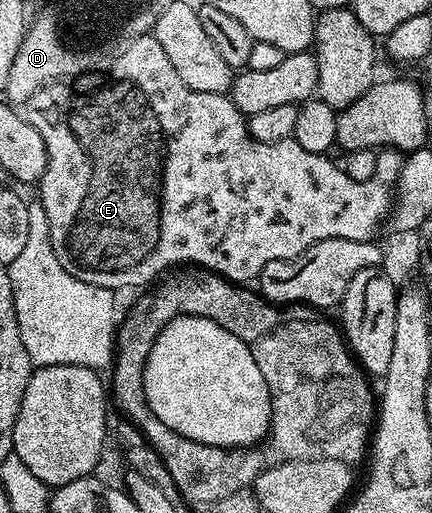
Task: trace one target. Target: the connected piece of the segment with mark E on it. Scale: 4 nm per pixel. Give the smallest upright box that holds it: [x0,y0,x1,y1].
[24,33,404,292]

